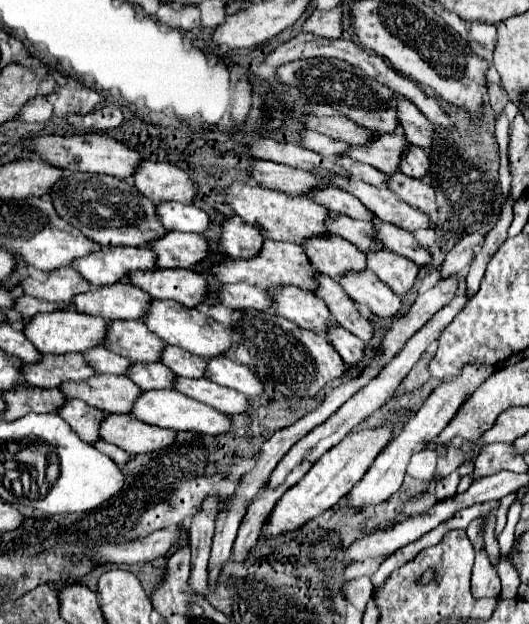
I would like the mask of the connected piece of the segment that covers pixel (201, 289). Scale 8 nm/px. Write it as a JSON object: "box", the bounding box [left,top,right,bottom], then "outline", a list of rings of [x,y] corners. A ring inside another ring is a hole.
{"box":[129,269,207,307],"outline":[[[193,269],[135,271],[129,281],[153,299],[173,299],[185,307],[197,307],[207,299],[207,281]]]}

